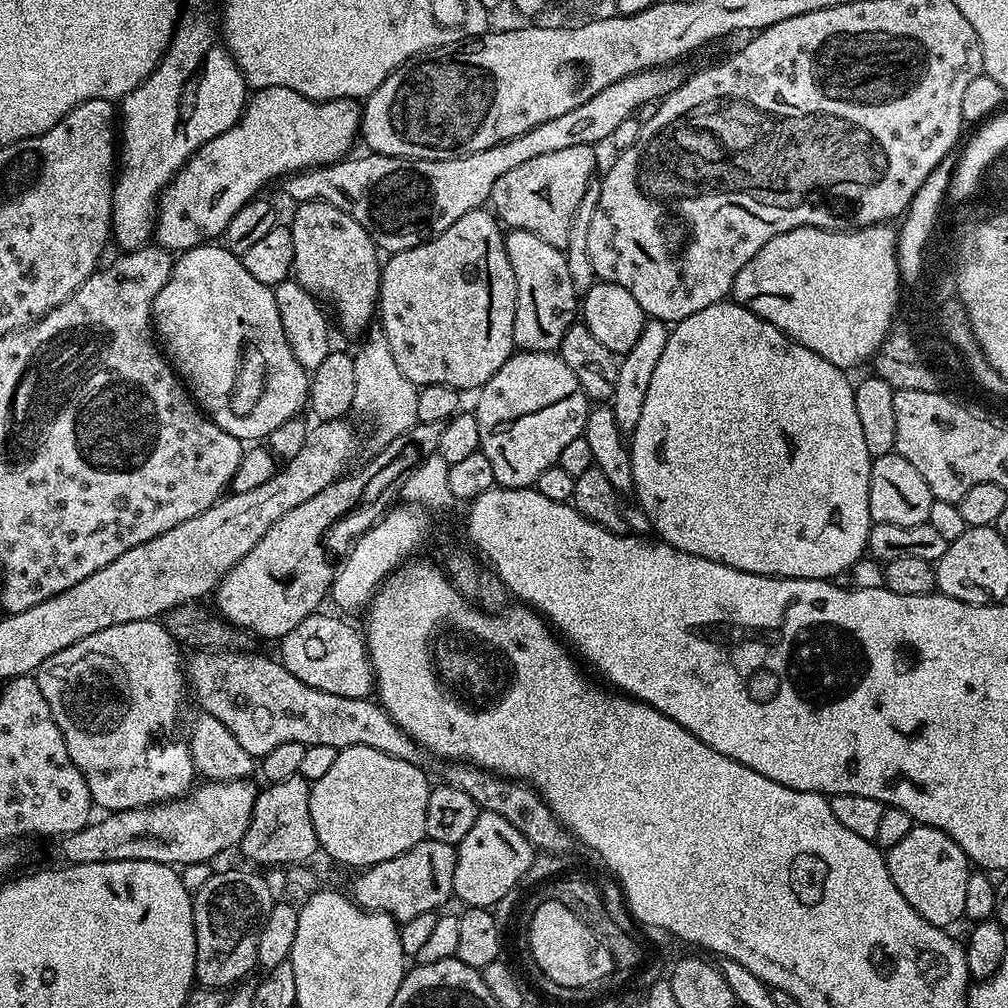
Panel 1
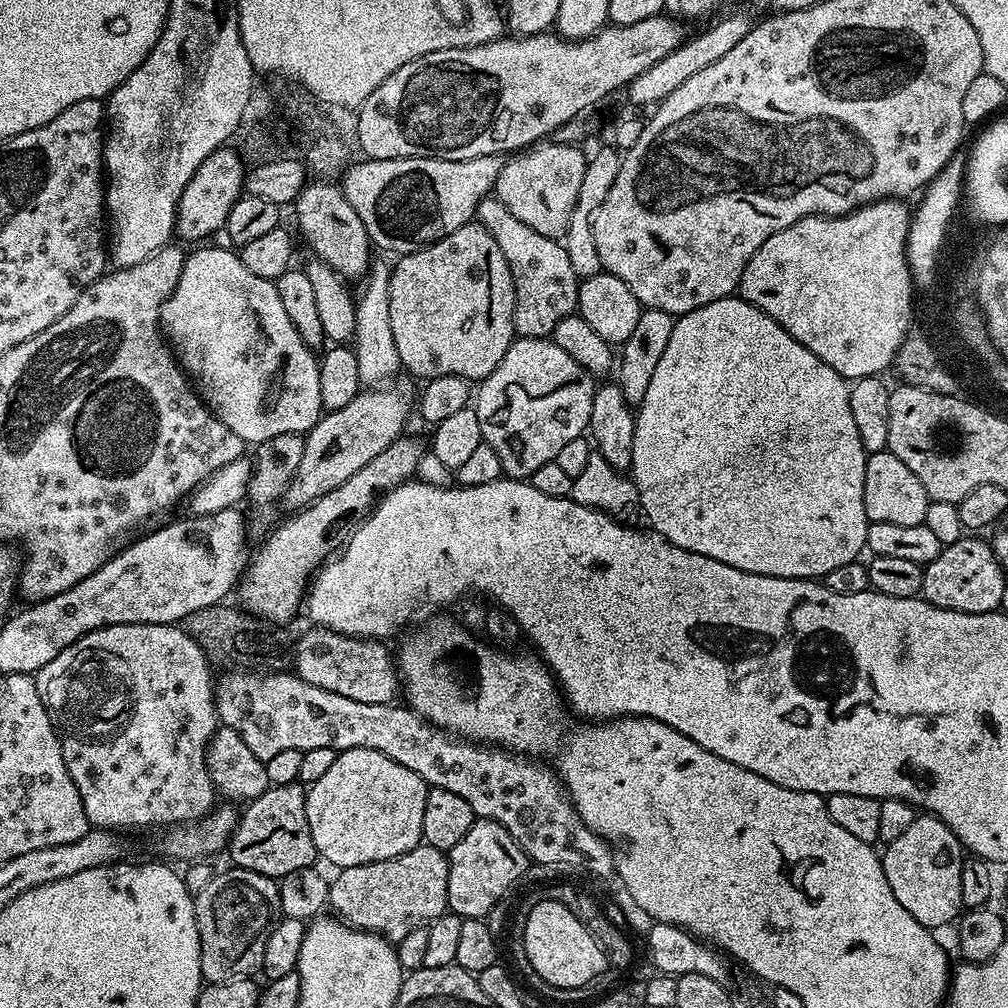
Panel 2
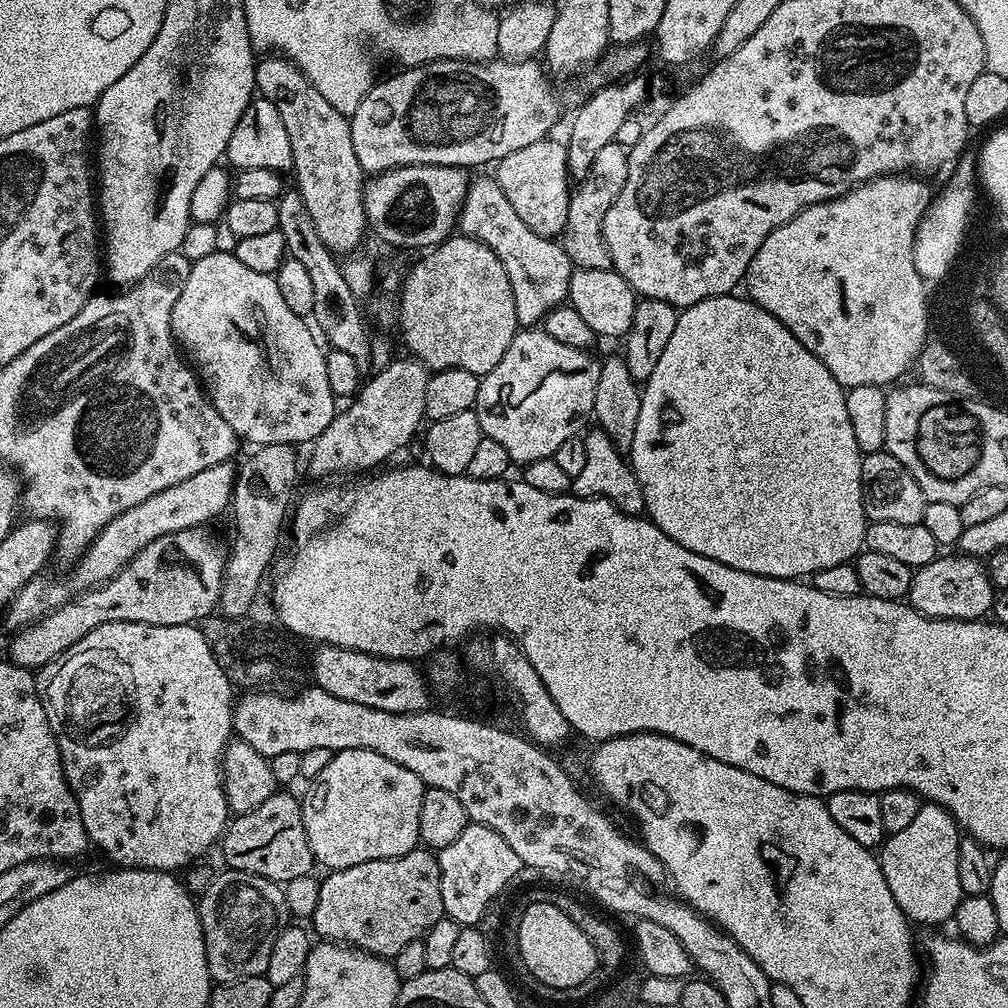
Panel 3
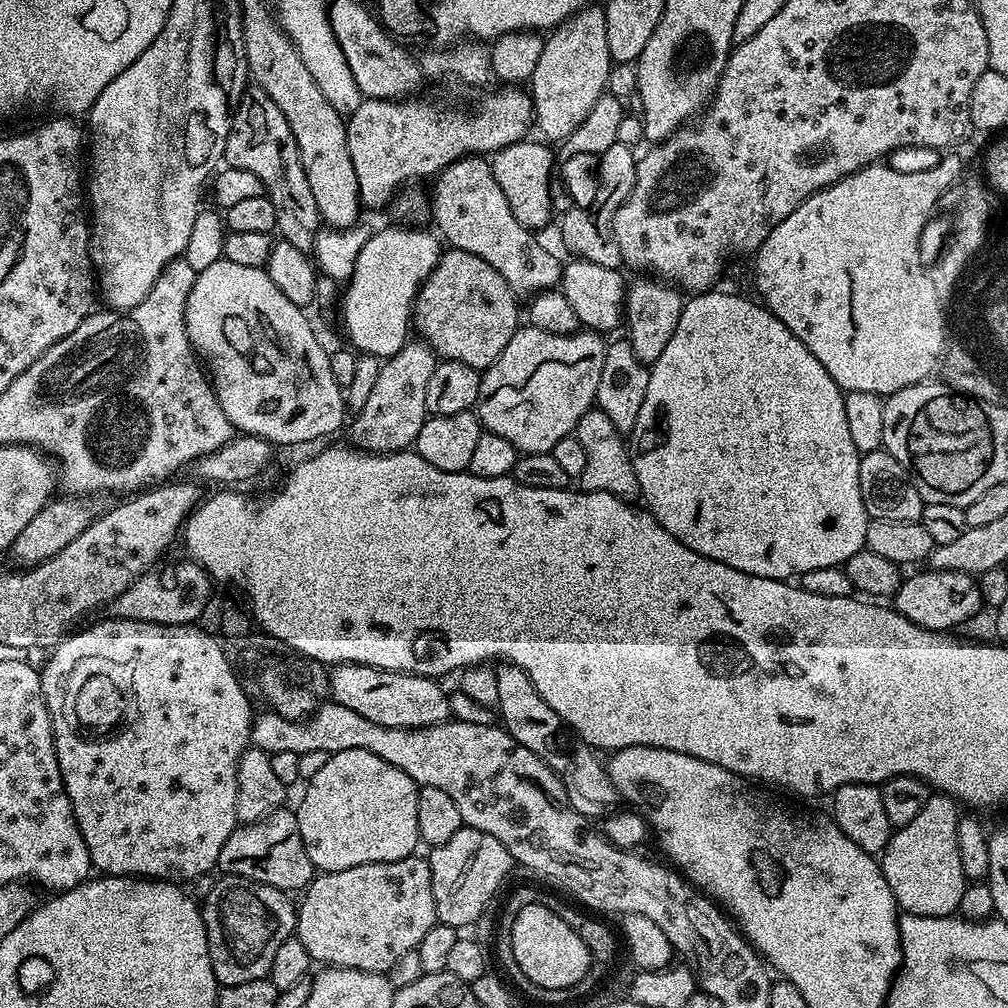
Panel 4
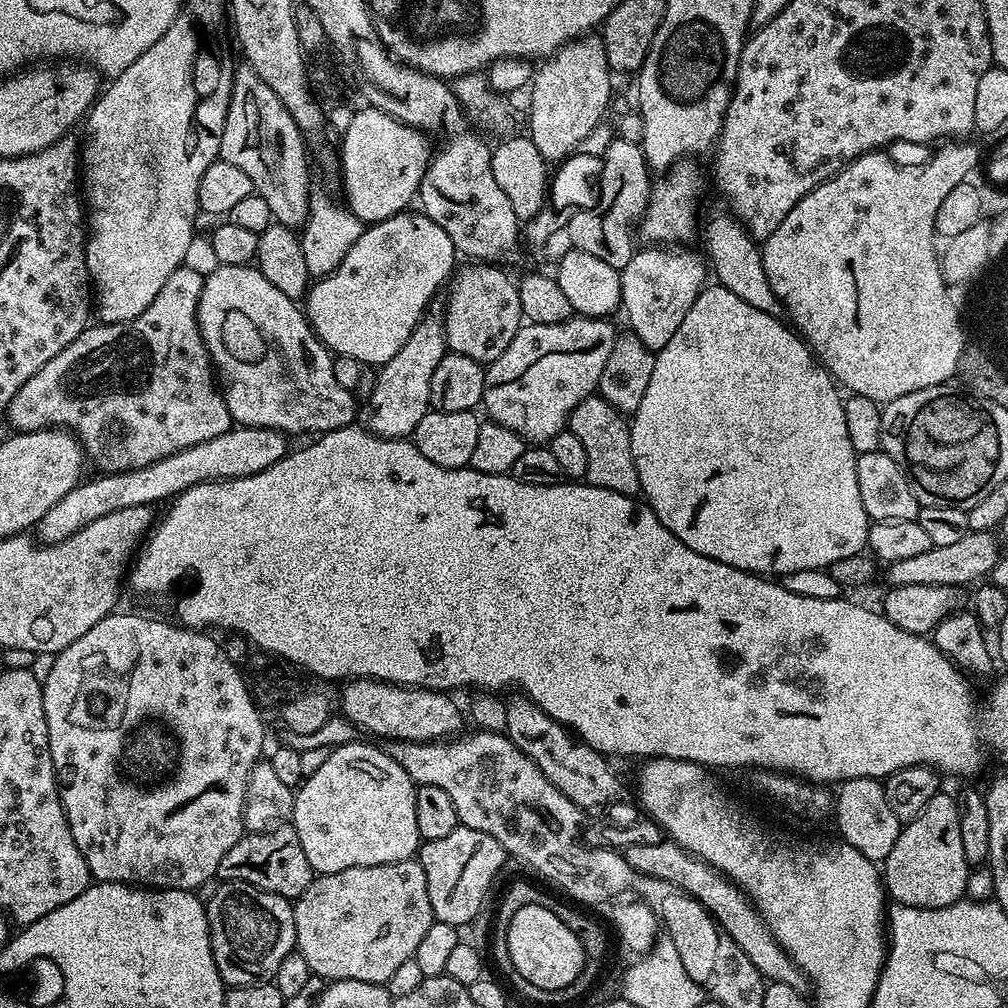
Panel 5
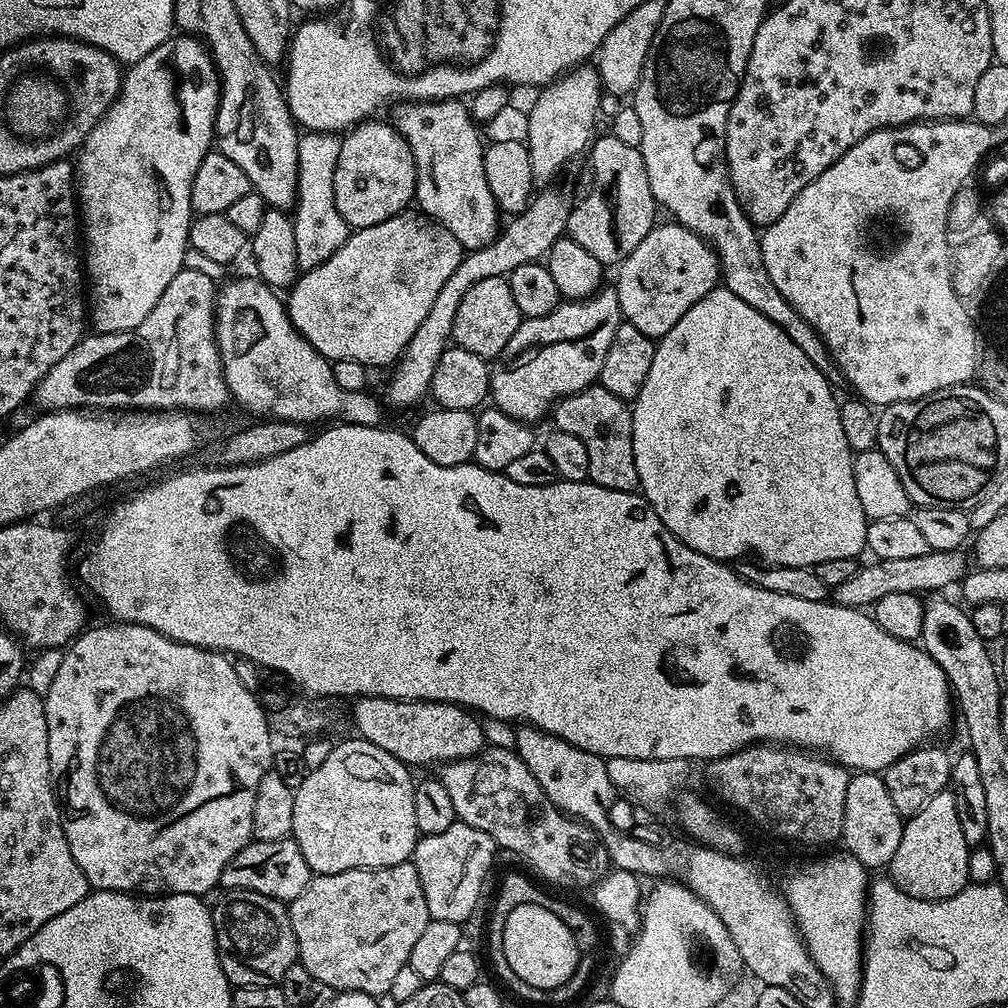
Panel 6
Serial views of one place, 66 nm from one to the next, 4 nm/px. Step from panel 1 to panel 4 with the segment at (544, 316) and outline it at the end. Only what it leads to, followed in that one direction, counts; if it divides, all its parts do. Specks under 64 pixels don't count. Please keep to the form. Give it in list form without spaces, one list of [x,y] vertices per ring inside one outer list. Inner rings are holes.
[[[466,154],[460,160],[454,161],[452,165],[443,172],[439,173],[435,177],[434,183],[436,185],[432,188],[432,212],[430,208],[430,216],[436,219],[436,224],[440,227],[439,235],[443,237],[451,247],[457,248],[458,250],[466,250],[470,254],[478,254],[486,262],[490,262],[490,266],[494,266],[494,270],[498,270],[498,274],[502,274],[502,278],[506,278],[506,282],[512,288],[512,291],[516,293],[517,297],[520,298],[531,298],[536,295],[537,292],[547,292],[555,289],[560,282],[560,273],[562,271],[562,260],[559,260],[550,249],[544,244],[539,244],[535,240],[533,233],[529,229],[522,226],[522,222],[518,222],[518,218],[514,218],[514,210],[510,210],[510,202],[506,202],[506,194],[502,194],[502,186],[498,186],[498,182],[494,178],[492,173],[491,163],[483,155],[480,154]]]

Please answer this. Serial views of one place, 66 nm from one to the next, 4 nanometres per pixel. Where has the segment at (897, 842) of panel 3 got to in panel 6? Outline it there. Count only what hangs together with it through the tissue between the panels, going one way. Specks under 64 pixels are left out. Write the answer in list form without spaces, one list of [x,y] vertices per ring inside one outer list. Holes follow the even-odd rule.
[[[945,790],[934,794],[922,810],[907,817],[902,842],[890,865],[890,879],[906,894],[919,900],[949,900],[970,882],[968,878],[968,846],[958,823],[955,794]]]

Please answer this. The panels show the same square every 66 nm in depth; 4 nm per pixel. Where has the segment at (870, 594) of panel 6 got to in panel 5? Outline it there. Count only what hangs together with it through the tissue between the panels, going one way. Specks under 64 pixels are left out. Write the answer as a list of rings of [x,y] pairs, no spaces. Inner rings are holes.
[[[969,532],[950,546],[932,546],[930,550],[914,558],[902,558],[902,562],[887,565],[888,584],[898,586],[954,586],[975,585],[991,573],[996,561],[1002,555],[1001,545],[992,532]],[[997,544],[997,545],[996,545]],[[984,576],[984,577],[983,577]],[[976,580],[976,581],[975,581]]]

